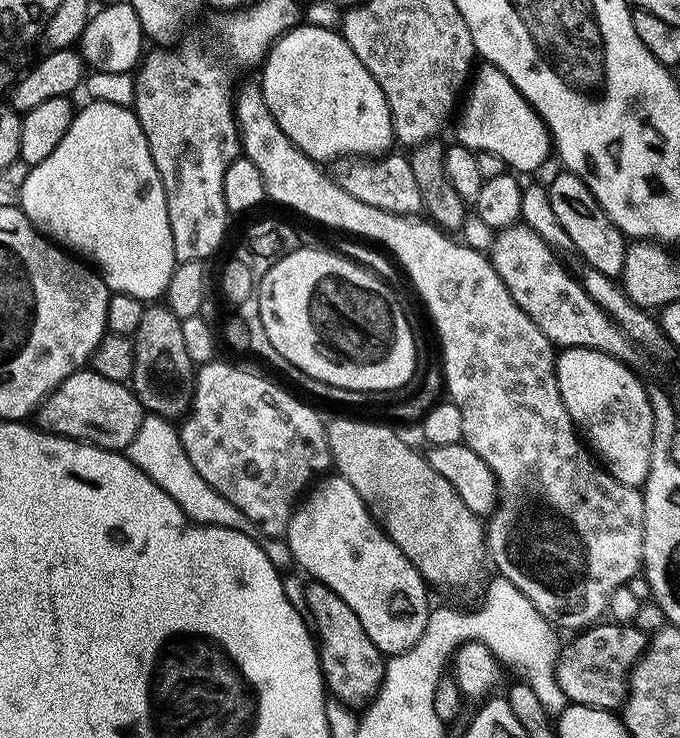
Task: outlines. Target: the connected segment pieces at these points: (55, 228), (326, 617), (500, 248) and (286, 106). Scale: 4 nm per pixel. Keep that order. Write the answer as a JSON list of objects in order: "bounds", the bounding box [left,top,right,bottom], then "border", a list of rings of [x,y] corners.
[{"bounds":[18,105,178,302],"border":[[[111,105],[103,110],[105,112],[99,112],[96,108],[88,108],[85,112],[77,111],[75,113],[70,130],[66,130],[66,138],[62,138],[62,142],[58,142],[58,147],[54,149],[54,154],[50,154],[50,158],[46,158],[42,162],[29,167],[28,176],[20,187],[18,206],[26,214],[28,221],[36,227],[37,232],[51,238],[57,245],[71,250],[77,257],[83,258],[89,265],[99,269],[104,277],[105,284],[108,285],[112,292],[130,294],[139,300],[152,302],[167,293],[168,283],[172,281],[172,277],[178,268],[176,251],[174,250],[174,238],[170,230],[170,218],[168,217],[168,203],[164,193],[164,184],[161,182],[158,170],[154,166],[154,158],[150,154],[148,139],[138,122],[135,111],[131,107],[122,105]]]},{"bounds":[302,582,386,710],"border":[[[317,582],[309,585],[304,592],[302,608],[310,621],[310,631],[316,641],[316,653],[320,655],[320,670],[324,673],[327,691],[331,695],[333,692],[342,703],[357,710],[363,709],[376,699],[380,691],[386,656],[370,640],[358,615],[346,606],[346,602],[334,590]]]},{"bounds":[490,222,626,356],"border":[[[515,222],[507,228],[497,231],[490,249],[490,259],[498,278],[502,278],[502,282],[510,290],[514,302],[518,302],[518,306],[527,314],[530,322],[534,322],[534,326],[538,326],[538,330],[542,330],[542,334],[546,334],[546,338],[552,345],[560,350],[589,348],[607,356],[616,356],[619,348],[626,344],[623,330],[587,296],[581,281],[575,275],[572,277],[556,261],[555,254],[557,253],[553,247],[545,243],[538,233],[528,228],[523,222]]]},{"bounds":[258,22,394,162],"border":[[[307,22],[297,24],[286,35],[277,38],[272,49],[265,56],[259,72],[260,81],[258,81],[258,87],[262,95],[264,95],[264,101],[270,110],[270,114],[274,114],[274,122],[278,122],[278,126],[282,126],[282,134],[286,134],[286,138],[290,138],[290,142],[294,142],[294,146],[302,149],[310,159],[325,162],[324,160],[330,159],[331,156],[340,156],[336,158],[379,158],[391,149],[388,148],[391,144],[394,144],[392,115],[390,114],[390,106],[386,102],[386,94],[382,90],[382,86],[378,86],[378,82],[374,82],[374,74],[370,74],[370,70],[366,70],[366,66],[362,66],[358,54],[354,54],[354,50],[350,50],[350,46],[336,28],[323,28]]]}]

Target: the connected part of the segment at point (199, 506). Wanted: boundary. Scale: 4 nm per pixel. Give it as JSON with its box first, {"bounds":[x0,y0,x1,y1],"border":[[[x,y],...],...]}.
{"bounds":[126,414,250,531],"border":[[[145,414],[138,426],[138,434],[134,434],[134,438],[128,444],[126,455],[128,461],[138,466],[138,470],[142,470],[142,474],[149,476],[158,486],[162,486],[162,490],[166,490],[166,494],[170,494],[170,498],[178,502],[178,506],[192,523],[207,524],[210,528],[249,531],[250,525],[242,510],[238,510],[234,502],[226,502],[226,498],[222,498],[222,494],[218,494],[218,490],[214,490],[214,486],[210,486],[210,482],[206,482],[206,478],[198,474],[198,470],[194,470],[190,458],[186,458],[186,450],[180,441],[177,425],[165,416]]]}

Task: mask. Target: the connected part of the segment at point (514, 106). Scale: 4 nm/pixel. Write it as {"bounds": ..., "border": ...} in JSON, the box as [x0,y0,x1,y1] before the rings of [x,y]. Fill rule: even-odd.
{"bounds":[456,65,554,173],"border":[[[481,65],[473,75],[469,94],[468,104],[464,110],[461,109],[462,116],[456,130],[457,141],[464,148],[476,153],[497,155],[509,169],[517,173],[532,172],[547,162],[548,155],[553,155],[554,145],[540,115],[497,67]]]}

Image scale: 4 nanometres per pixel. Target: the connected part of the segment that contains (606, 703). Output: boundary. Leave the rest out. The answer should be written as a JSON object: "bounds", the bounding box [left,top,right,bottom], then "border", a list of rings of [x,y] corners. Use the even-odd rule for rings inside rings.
{"bounds":[556,622,649,710],"border":[[[598,622],[583,629],[562,649],[556,664],[556,681],[569,703],[616,710],[628,694],[628,674],[648,647],[649,637],[628,624]]]}

